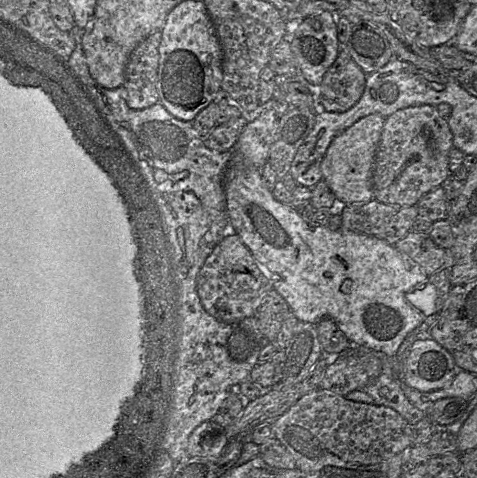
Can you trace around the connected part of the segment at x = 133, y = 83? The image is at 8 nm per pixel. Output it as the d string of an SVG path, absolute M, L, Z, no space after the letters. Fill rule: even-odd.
M161 32L143 40L132 52L125 68L123 86L127 90L127 105L143 110L159 102L157 77Z

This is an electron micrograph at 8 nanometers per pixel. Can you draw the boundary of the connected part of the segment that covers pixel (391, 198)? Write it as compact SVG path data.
M421 105L396 111L385 119L378 144L373 170L374 199L392 206L416 205L422 196L440 187L450 174L449 153L453 147L448 121L440 116L435 106Z

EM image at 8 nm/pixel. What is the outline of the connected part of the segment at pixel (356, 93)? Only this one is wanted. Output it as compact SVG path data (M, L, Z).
M340 50L335 62L325 72L319 86L310 85L308 88L314 99L314 113L323 111L343 113L351 109L361 99L366 85L367 75L353 61L347 50Z

